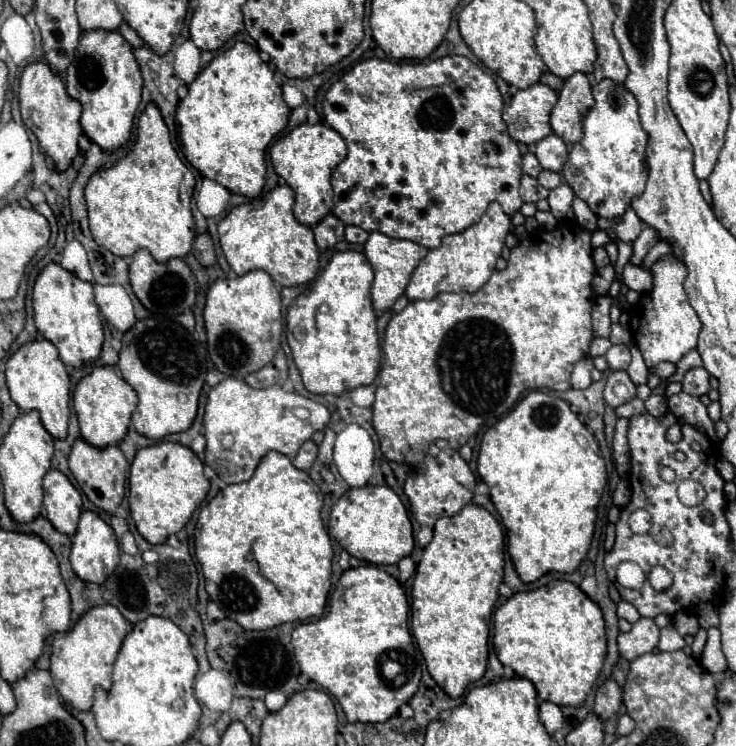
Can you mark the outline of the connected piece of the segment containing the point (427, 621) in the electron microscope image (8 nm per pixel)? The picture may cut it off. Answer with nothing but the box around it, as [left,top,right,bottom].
[410,504,505,698]

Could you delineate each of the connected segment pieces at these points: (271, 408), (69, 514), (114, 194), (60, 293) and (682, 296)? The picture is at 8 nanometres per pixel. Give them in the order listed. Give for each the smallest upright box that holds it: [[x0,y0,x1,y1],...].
[[205,378,329,484],[43,468,81,536],[85,104,195,262],[33,262,103,366],[629,256,701,368]]

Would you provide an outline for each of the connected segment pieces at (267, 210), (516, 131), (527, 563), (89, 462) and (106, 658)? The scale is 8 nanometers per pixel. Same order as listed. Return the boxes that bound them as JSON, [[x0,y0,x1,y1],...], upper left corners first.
[[219,186,319,286],[503,82,557,144],[477,390,607,582],[69,438,127,514],[49,604,131,710]]

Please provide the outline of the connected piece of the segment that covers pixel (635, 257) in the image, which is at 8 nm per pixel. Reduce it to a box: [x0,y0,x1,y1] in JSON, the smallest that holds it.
[629,226,657,266]

